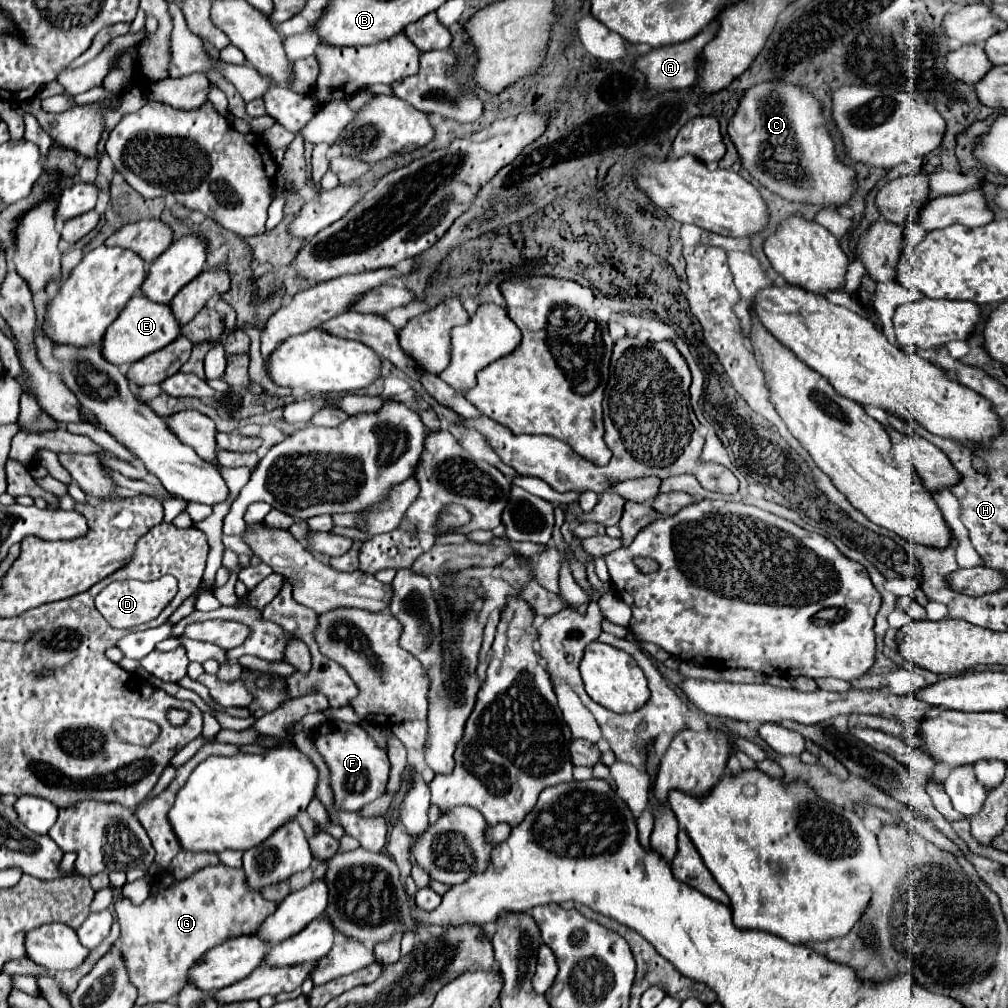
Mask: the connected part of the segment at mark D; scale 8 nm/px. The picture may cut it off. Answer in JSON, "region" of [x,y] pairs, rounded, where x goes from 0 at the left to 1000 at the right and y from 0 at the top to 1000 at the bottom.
{"region":[[[163,570],[150,577],[116,576],[106,580],[96,592],[96,606],[112,620],[112,622],[132,622],[142,616],[150,616],[160,608],[160,602],[165,602],[177,586],[176,575],[171,570]]]}

